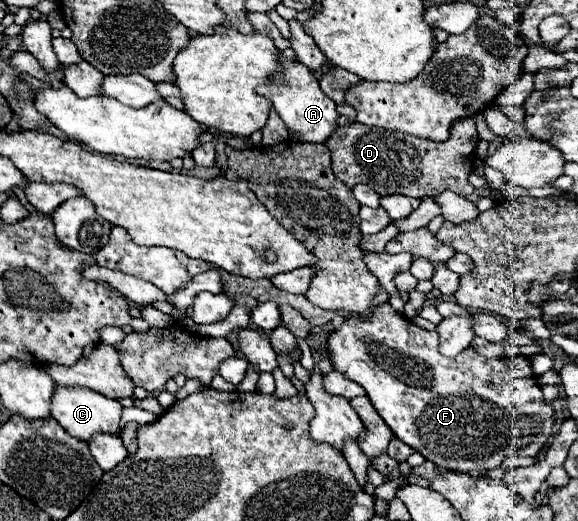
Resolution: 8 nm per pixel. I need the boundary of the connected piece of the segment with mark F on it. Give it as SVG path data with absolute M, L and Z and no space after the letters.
M380 304L366 318L348 318L340 330L332 332L328 338L334 368L364 386L366 396L390 430L428 462L452 472L482 478L488 470L498 468L504 458L538 456L554 434L554 418L552 410L544 404L530 360L522 354L514 358L486 358L472 346L456 358L446 358L440 356L438 344L440 336L436 336L436 330L428 332L418 328L404 314L394 312L390 304Z

